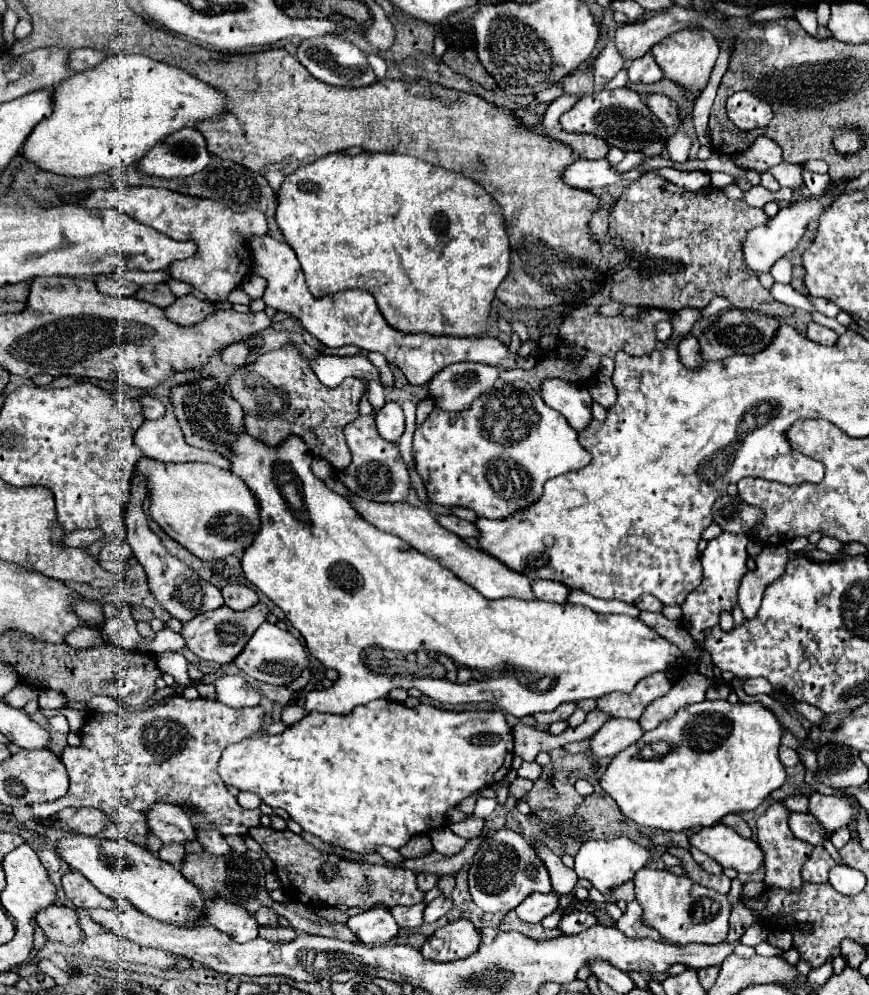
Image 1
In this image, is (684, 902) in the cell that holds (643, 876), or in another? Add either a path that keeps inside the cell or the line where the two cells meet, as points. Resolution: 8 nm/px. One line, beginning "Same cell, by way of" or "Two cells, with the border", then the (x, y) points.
Same cell, by way of (661, 911)

